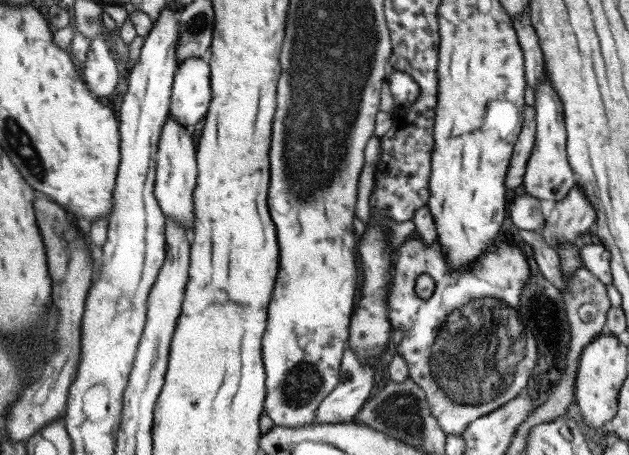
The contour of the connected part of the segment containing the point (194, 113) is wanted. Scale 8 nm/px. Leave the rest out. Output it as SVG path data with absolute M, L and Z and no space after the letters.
M193 56L178 64L172 94L172 115L192 129L209 111L210 69L206 57Z

